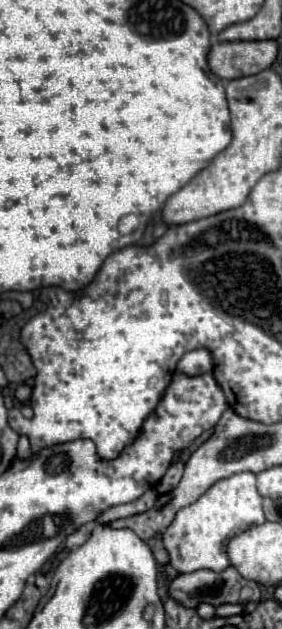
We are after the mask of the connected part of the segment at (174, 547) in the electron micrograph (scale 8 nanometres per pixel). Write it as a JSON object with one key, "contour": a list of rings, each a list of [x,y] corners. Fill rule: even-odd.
{"contour":[[[253,472],[233,474],[221,482],[215,482],[197,502],[181,508],[163,532],[163,546],[169,554],[169,564],[177,572],[195,572],[201,568],[213,572],[225,570],[229,566],[227,552],[223,550],[225,542],[237,532],[265,522],[261,502],[263,498],[257,492]]]}

